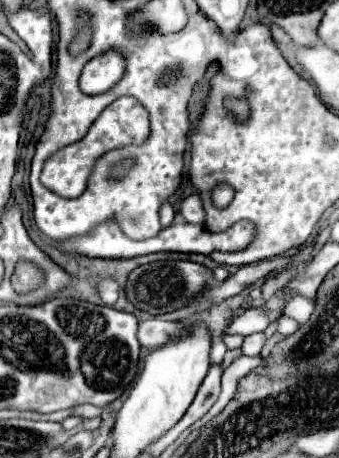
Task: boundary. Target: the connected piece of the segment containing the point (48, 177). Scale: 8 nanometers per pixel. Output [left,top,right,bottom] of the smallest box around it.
[41,97,149,199]

